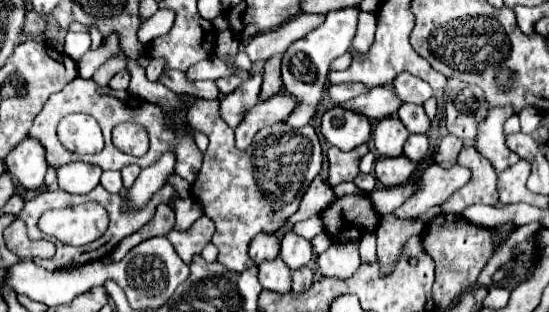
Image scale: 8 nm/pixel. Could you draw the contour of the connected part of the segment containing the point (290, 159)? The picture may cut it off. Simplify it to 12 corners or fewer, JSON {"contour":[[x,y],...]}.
{"contour":[[192,100],[210,138],[192,196],[218,262],[254,264],[250,240],[298,210],[322,166],[312,126],[234,146],[220,100]]}

